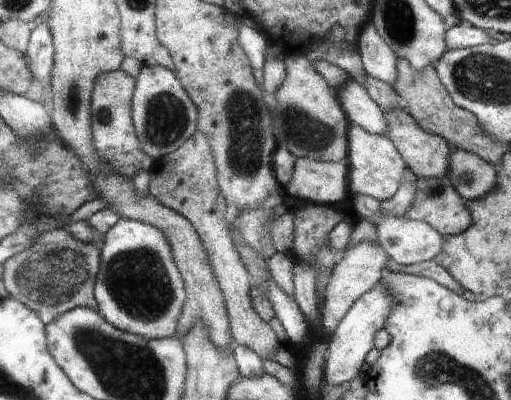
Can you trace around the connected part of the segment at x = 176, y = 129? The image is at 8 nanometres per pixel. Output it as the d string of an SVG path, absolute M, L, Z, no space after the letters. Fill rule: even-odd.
M143 66L136 77L133 119L141 148L152 160L161 159L184 146L196 134L200 119L197 105L186 92L176 72L161 66Z

